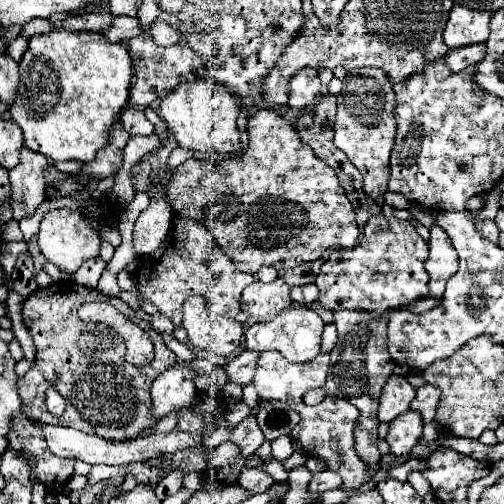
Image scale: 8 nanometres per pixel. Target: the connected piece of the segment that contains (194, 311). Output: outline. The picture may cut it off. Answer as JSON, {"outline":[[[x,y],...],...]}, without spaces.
{"outline":[[[192,295],[182,305],[182,327],[188,331],[188,339],[202,349],[228,357],[240,345],[244,327],[232,319],[208,313],[206,299]]]}

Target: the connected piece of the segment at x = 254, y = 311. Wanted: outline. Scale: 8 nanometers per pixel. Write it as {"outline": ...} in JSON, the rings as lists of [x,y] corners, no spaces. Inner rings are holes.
{"outline":[[[278,277],[272,283],[254,281],[244,289],[242,301],[240,301],[242,311],[260,319],[268,319],[290,305],[292,305],[290,287],[282,281],[282,277]]]}

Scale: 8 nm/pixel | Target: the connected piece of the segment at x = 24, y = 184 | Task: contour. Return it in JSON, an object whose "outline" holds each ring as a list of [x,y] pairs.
{"outline":[[[22,147],[22,157],[16,169],[10,169],[10,183],[14,191],[14,199],[18,199],[18,209],[14,211],[14,217],[20,221],[22,217],[30,217],[38,205],[44,201],[46,183],[42,177],[42,169],[50,161],[42,157],[42,153],[34,153],[30,149]]]}

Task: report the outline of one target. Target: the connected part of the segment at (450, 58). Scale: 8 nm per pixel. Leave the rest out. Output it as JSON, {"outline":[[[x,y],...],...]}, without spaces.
{"outline":[[[478,43],[478,45],[450,49],[446,55],[446,63],[452,71],[462,71],[472,65],[478,65],[478,61],[482,61],[482,57],[486,57],[486,45]]]}

